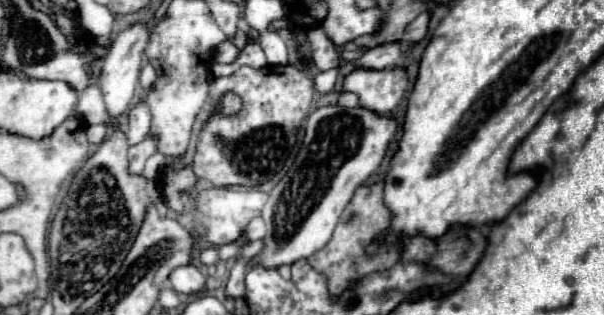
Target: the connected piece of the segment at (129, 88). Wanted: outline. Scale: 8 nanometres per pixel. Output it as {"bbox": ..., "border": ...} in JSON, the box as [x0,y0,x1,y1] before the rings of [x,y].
{"bbox":[100,23,150,117],"border":[[[134,23],[114,37],[114,41],[110,45],[110,51],[102,59],[100,89],[102,89],[104,101],[106,101],[108,113],[114,115],[114,117],[118,117],[118,115],[122,115],[130,109],[130,103],[136,95],[138,77],[140,77],[140,69],[142,69],[142,57],[144,57],[144,51],[146,51],[148,43],[150,43],[150,27],[144,25],[144,23]]]}

